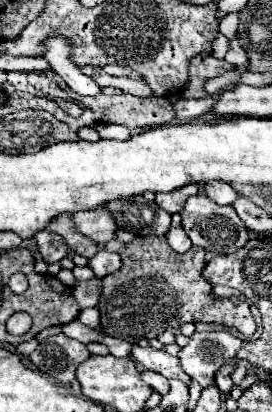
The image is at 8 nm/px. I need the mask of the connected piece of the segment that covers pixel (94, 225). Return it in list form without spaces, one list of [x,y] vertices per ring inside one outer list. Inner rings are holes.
[[[104,208],[74,212],[72,222],[80,234],[88,236],[92,242],[96,242],[100,246],[106,244],[108,240],[112,240],[116,234],[116,222],[110,216],[110,212]]]

